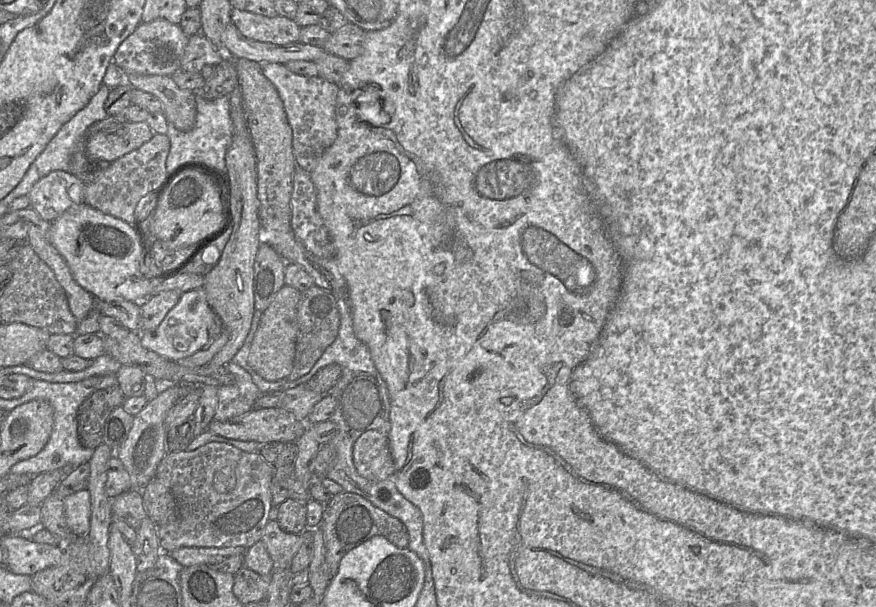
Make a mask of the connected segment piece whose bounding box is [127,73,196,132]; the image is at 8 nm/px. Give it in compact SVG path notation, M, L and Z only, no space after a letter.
M127 73L129 85L151 93L162 103L162 113L168 123L187 132L196 121L196 92L180 89L169 76Z

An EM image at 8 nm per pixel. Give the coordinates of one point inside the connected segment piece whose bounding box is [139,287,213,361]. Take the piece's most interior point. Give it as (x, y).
(184, 330)

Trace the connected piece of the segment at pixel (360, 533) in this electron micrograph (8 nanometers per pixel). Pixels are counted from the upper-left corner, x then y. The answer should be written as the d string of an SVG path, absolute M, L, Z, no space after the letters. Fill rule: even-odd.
M342 491L332 495L324 505L320 528L325 544L325 564L329 579L338 572L345 554L373 536L381 535L399 548L408 548L409 535L406 526L397 518L375 507L362 496Z

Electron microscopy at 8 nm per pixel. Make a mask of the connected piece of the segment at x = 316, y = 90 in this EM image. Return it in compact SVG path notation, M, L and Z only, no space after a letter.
M260 63L262 72L275 86L292 129L292 147L296 164L307 173L317 166L327 148L337 139L336 101L339 85L321 78L291 72L284 64Z

